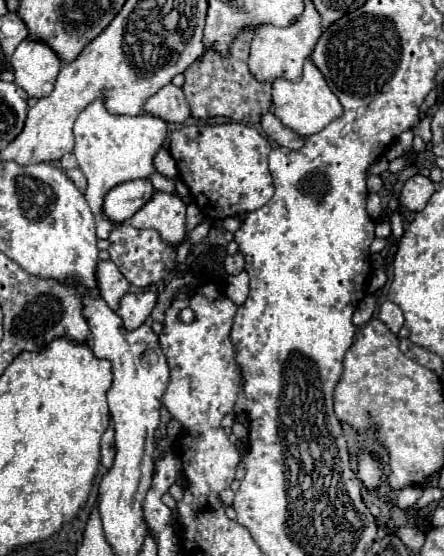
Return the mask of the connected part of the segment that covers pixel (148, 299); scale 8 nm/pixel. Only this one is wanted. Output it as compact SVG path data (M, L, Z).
M152 291L126 293L120 299L120 307L116 309L116 315L120 315L126 331L134 331L146 321L154 305L156 305L156 295Z

